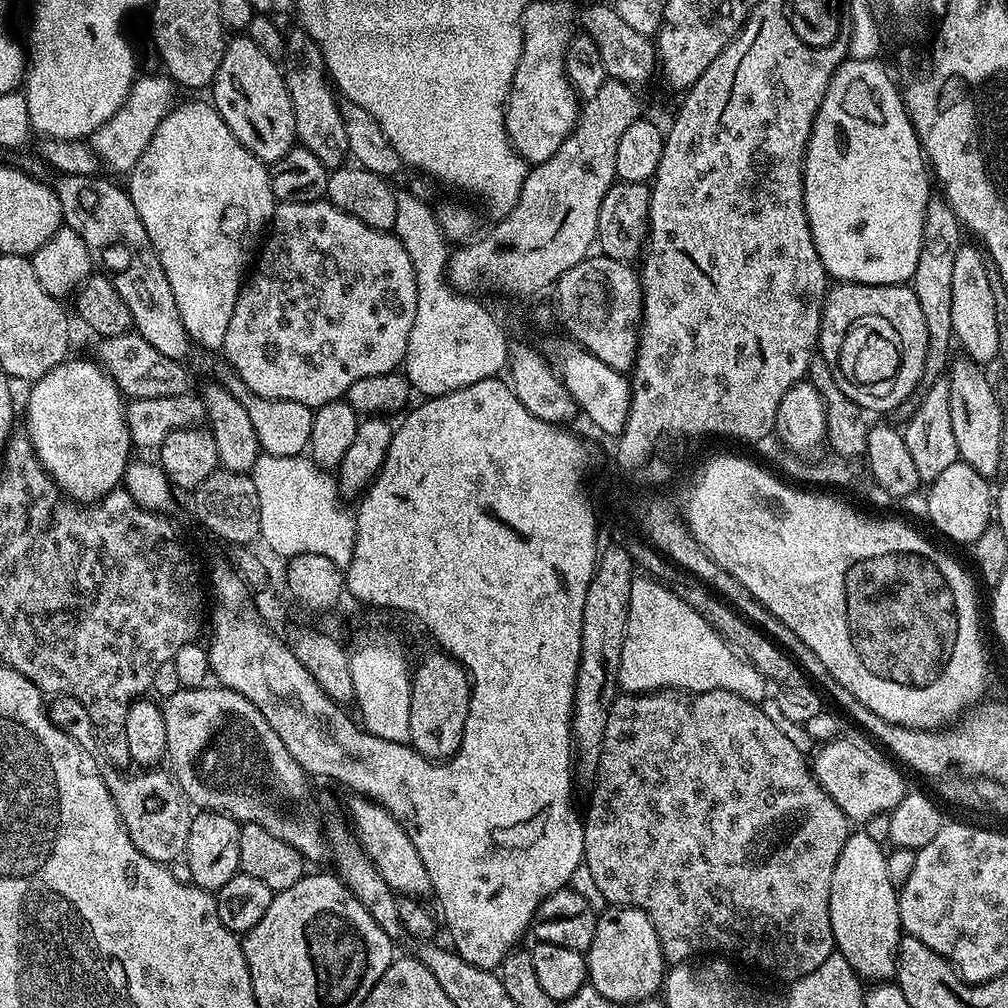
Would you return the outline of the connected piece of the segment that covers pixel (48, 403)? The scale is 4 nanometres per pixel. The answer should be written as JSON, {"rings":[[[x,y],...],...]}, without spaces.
{"rings":[[[72,359],[54,366],[29,387],[26,435],[61,492],[87,506],[121,487],[134,445],[124,421],[126,400],[119,386],[95,359]]]}

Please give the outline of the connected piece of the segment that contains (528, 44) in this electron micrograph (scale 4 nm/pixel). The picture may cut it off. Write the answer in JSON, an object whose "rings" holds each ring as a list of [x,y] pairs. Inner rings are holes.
{"rings":[[[528,6],[524,10],[522,58],[518,58],[508,91],[504,125],[512,148],[532,166],[546,162],[546,158],[550,158],[550,154],[562,146],[580,114],[581,105],[564,73],[568,43],[574,35],[572,20],[574,24],[574,12],[572,16],[568,8]]]}

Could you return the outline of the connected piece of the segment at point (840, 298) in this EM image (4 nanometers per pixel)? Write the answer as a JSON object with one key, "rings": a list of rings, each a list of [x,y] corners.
{"rings":[[[836,282],[831,285],[828,289],[827,296],[824,297],[824,309],[822,310],[822,318],[820,319],[820,343],[818,345],[819,355],[825,360],[826,363],[830,366],[830,370],[833,374],[838,374],[838,372],[844,372],[844,364],[842,364],[842,358],[836,358],[834,354],[836,354],[836,350],[840,348],[838,344],[842,344],[842,340],[844,340],[844,336],[846,336],[846,332],[854,332],[854,328],[858,326],[858,324],[862,324],[862,316],[886,316],[890,322],[888,322],[888,328],[898,328],[900,332],[902,332],[902,344],[900,344],[900,352],[902,352],[902,364],[898,364],[896,366],[896,398],[892,398],[890,396],[890,382],[888,382],[888,398],[876,398],[876,400],[870,400],[870,398],[854,398],[853,402],[857,404],[860,408],[867,410],[869,413],[872,412],[893,412],[895,413],[897,409],[899,409],[900,405],[905,403],[909,399],[908,395],[911,394],[912,391],[915,390],[916,387],[921,387],[923,378],[924,378],[924,367],[926,366],[926,346],[928,345],[928,331],[926,330],[926,318],[922,315],[922,309],[918,307],[918,298],[914,294],[914,290],[908,284],[850,284],[847,282]]]}

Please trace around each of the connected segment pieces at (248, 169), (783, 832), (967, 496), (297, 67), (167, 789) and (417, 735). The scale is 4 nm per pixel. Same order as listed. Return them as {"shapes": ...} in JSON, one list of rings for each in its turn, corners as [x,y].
{"shapes":[[[[196,100],[193,104],[180,102],[173,107],[167,118],[158,126],[154,138],[150,138],[150,146],[146,146],[142,158],[138,158],[138,162],[127,177],[127,180],[129,179],[128,184],[126,183],[128,197],[134,202],[134,210],[138,210],[138,218],[142,218],[142,226],[146,226],[146,234],[150,234],[150,242],[158,254],[158,262],[162,262],[162,270],[166,270],[166,282],[170,282],[170,290],[174,290],[174,302],[178,302],[178,314],[182,314],[182,322],[190,334],[193,345],[200,347],[201,344],[204,348],[216,348],[216,350],[224,347],[226,330],[230,327],[236,299],[240,296],[246,273],[257,255],[258,245],[269,227],[272,213],[275,212],[278,203],[270,186],[269,171],[269,165],[259,160],[250,150],[246,150],[246,146],[242,146],[238,138],[234,138],[230,126],[226,126],[226,122],[211,103],[203,104],[202,101]]],[[[679,690],[617,695],[616,701],[612,703],[612,709],[606,722],[606,734],[604,735],[604,745],[602,746],[602,754],[600,755],[600,765],[596,771],[596,779],[594,781],[595,792],[596,821],[590,824],[591,834],[585,835],[584,838],[584,864],[590,870],[590,874],[593,875],[595,882],[597,882],[598,890],[602,890],[602,898],[605,905],[618,908],[637,908],[646,914],[646,918],[650,918],[650,922],[658,934],[658,942],[662,946],[664,959],[669,965],[683,964],[691,961],[695,957],[692,956],[695,952],[712,952],[708,954],[723,954],[728,958],[737,956],[738,959],[745,960],[746,963],[753,964],[756,968],[765,968],[770,975],[777,976],[780,980],[795,982],[803,978],[806,974],[810,974],[810,970],[818,970],[818,966],[822,966],[822,962],[826,962],[826,958],[834,955],[836,939],[834,938],[834,930],[830,926],[830,914],[828,913],[828,907],[830,906],[830,878],[834,878],[834,862],[838,862],[838,854],[842,854],[842,846],[846,846],[846,842],[848,841],[850,821],[848,815],[836,805],[834,800],[830,798],[830,794],[826,794],[824,787],[812,775],[812,770],[805,753],[800,752],[778,730],[778,727],[774,726],[769,718],[766,718],[759,703],[724,690],[697,692],[693,696]]],[[[951,464],[927,485],[928,516],[932,524],[948,540],[972,546],[994,520],[994,488],[989,477],[978,474],[969,464]]],[[[303,30],[288,32],[284,41],[285,57],[282,71],[290,102],[294,106],[294,126],[299,147],[310,150],[318,162],[329,170],[345,167],[349,159],[346,146],[346,126],[342,122],[337,93],[330,83],[328,67],[324,64],[322,50]]],[[[112,770],[107,773],[106,779],[126,834],[130,834],[130,842],[134,842],[146,858],[168,866],[171,860],[179,856],[181,859],[186,853],[194,812],[175,779],[167,771],[156,771],[160,770],[140,770],[137,776],[124,777],[123,771]]],[[[428,652],[414,664],[410,694],[410,747],[428,760],[443,762],[462,746],[472,686],[467,668],[447,652]]]]}

